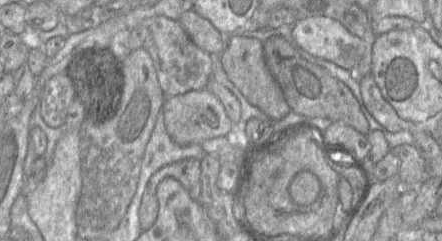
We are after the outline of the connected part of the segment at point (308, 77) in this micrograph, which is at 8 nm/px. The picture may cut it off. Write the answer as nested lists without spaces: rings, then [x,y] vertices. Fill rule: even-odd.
[[[272,36],[262,43],[265,64],[281,88],[291,111],[307,118],[326,118],[332,122],[342,122],[362,134],[369,133],[369,123],[347,85],[325,68],[304,59],[283,37]]]

